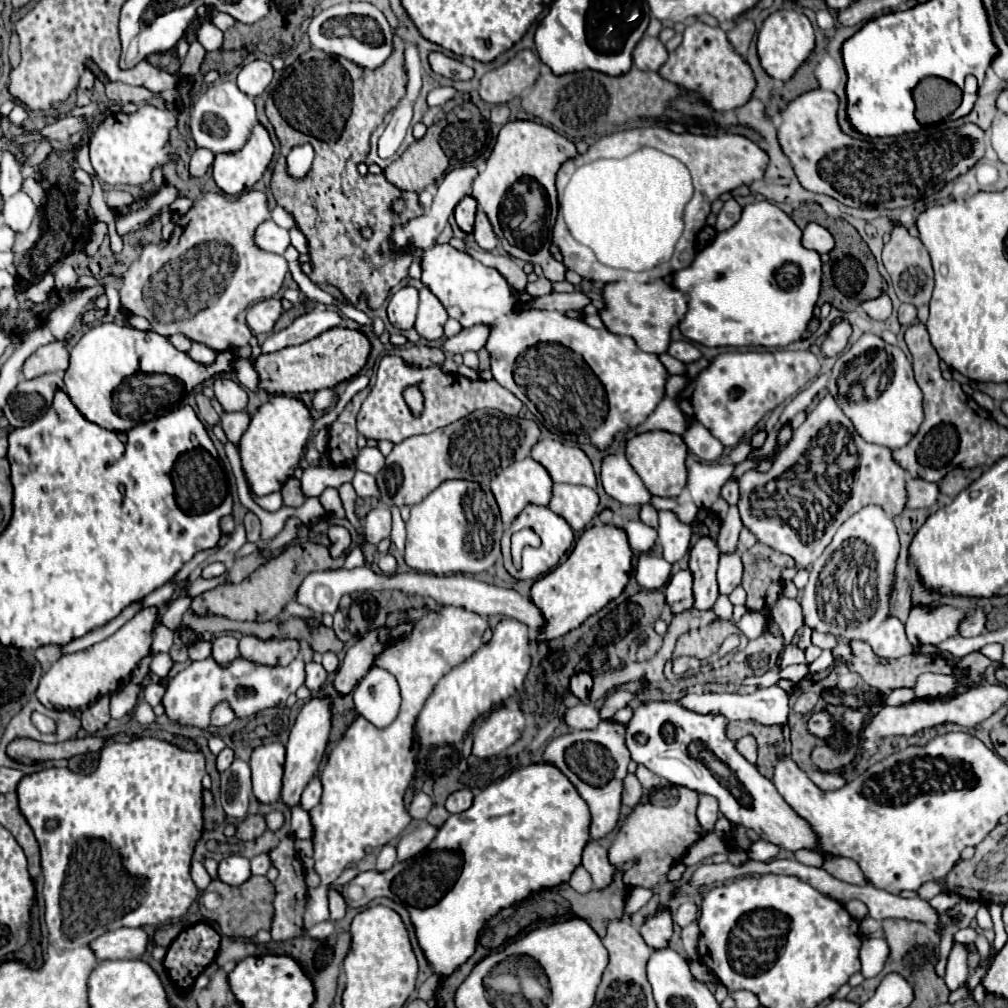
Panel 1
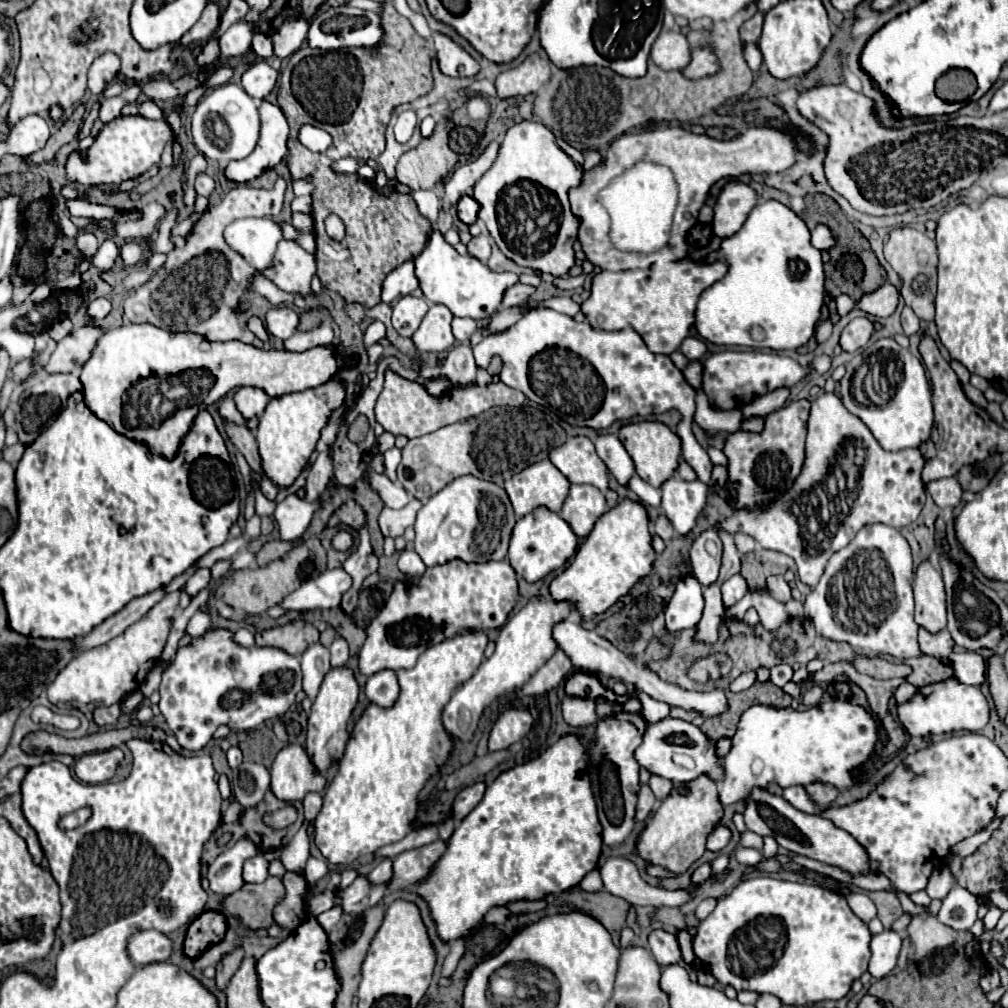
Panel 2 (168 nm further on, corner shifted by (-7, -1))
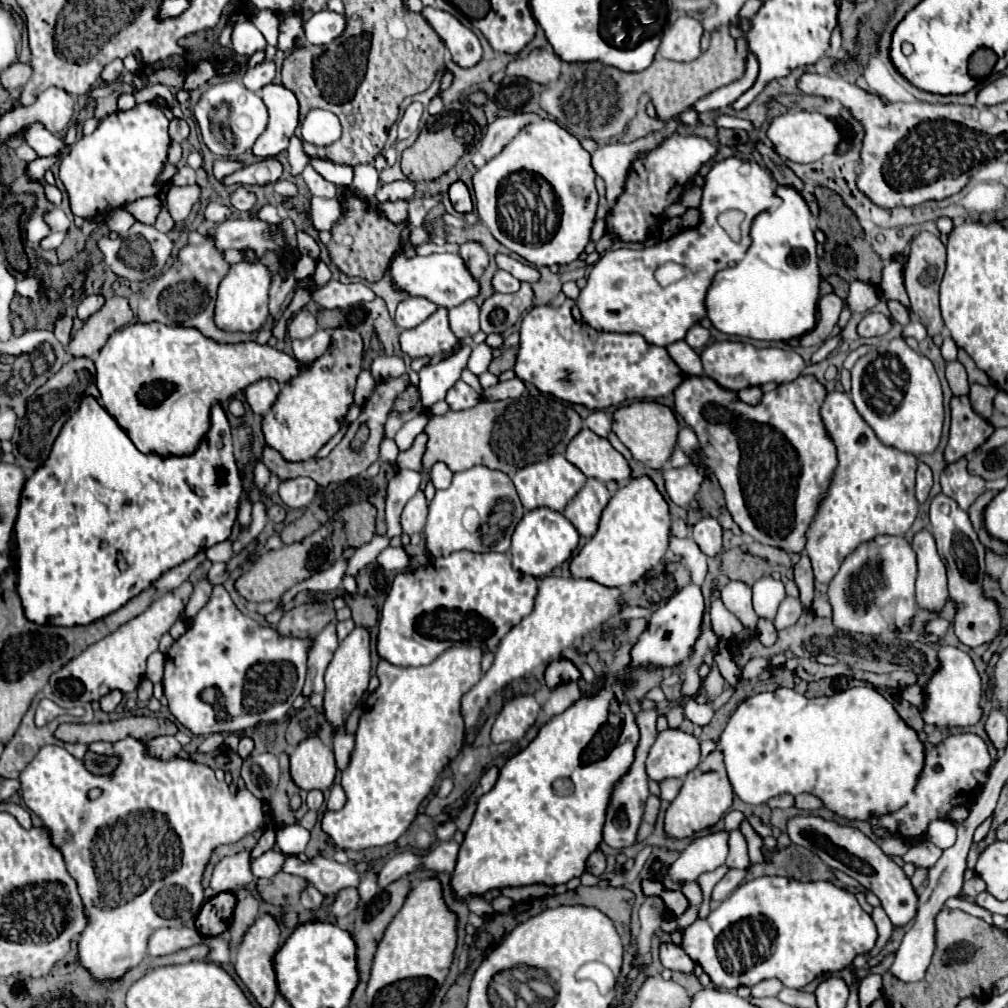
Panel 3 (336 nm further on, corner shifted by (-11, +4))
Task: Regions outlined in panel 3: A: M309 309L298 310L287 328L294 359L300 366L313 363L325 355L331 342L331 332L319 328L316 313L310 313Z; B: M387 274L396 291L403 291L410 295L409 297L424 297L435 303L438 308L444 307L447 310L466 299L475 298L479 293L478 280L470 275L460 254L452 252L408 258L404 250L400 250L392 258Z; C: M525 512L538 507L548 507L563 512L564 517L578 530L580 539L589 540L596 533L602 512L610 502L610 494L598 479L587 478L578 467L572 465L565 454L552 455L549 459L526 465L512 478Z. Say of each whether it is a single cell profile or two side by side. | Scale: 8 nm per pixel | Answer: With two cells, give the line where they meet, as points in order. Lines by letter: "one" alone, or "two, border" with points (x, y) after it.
A: two, border (318, 327), (308, 338), (293, 338), (290, 340)
B: one
C: two, border (587, 478), (562, 509), (563, 511)

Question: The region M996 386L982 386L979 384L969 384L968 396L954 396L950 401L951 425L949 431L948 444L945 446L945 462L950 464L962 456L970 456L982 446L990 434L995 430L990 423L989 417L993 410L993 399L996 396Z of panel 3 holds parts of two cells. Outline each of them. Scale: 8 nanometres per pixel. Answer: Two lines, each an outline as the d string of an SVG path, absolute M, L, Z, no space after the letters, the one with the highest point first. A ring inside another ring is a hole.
M969 384L970 404L974 411L984 419L989 419L993 410L993 399L996 396L996 386L982 386L979 384Z
M954 396L950 401L950 411L952 423L948 444L945 446L946 464L976 452L995 430L987 419L974 411L968 396Z

